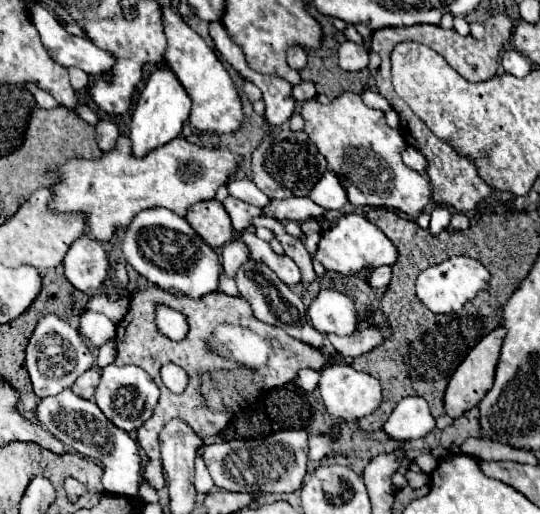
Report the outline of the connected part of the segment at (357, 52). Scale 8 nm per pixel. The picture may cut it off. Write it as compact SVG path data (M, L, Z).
M344 40L338 48L338 62L340 62L340 68L350 72L364 70L368 64L368 48L364 44Z

